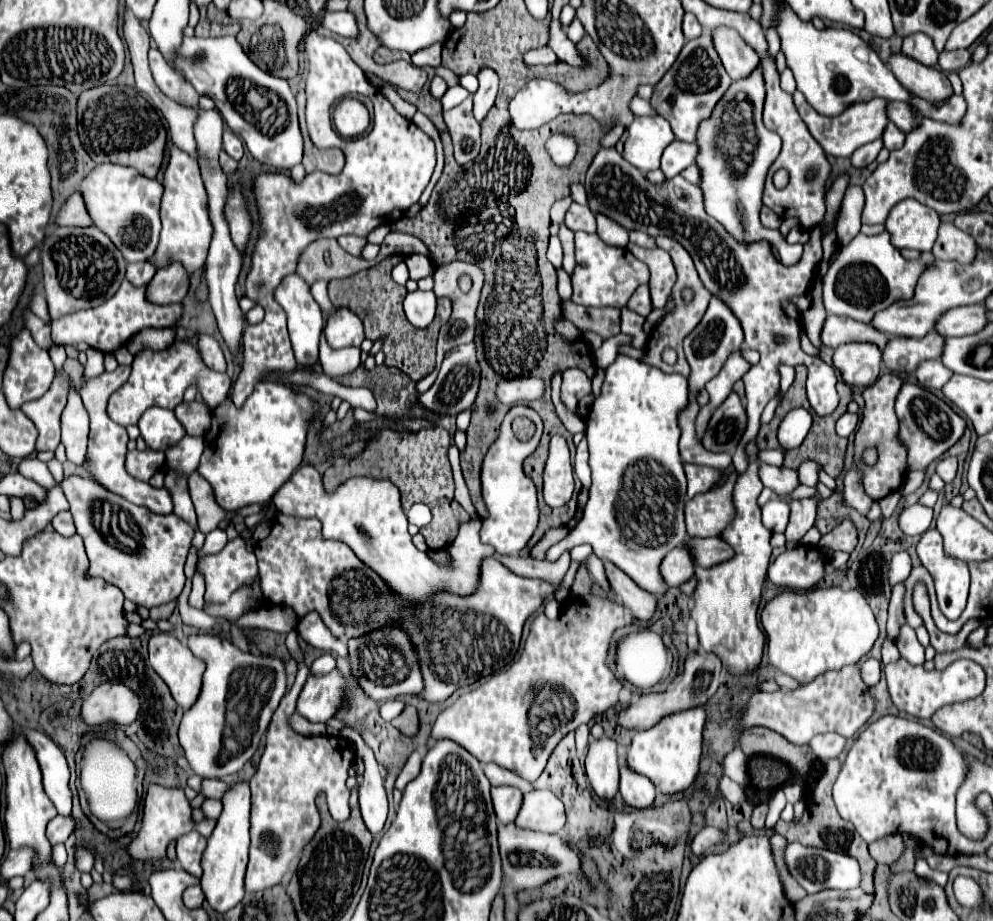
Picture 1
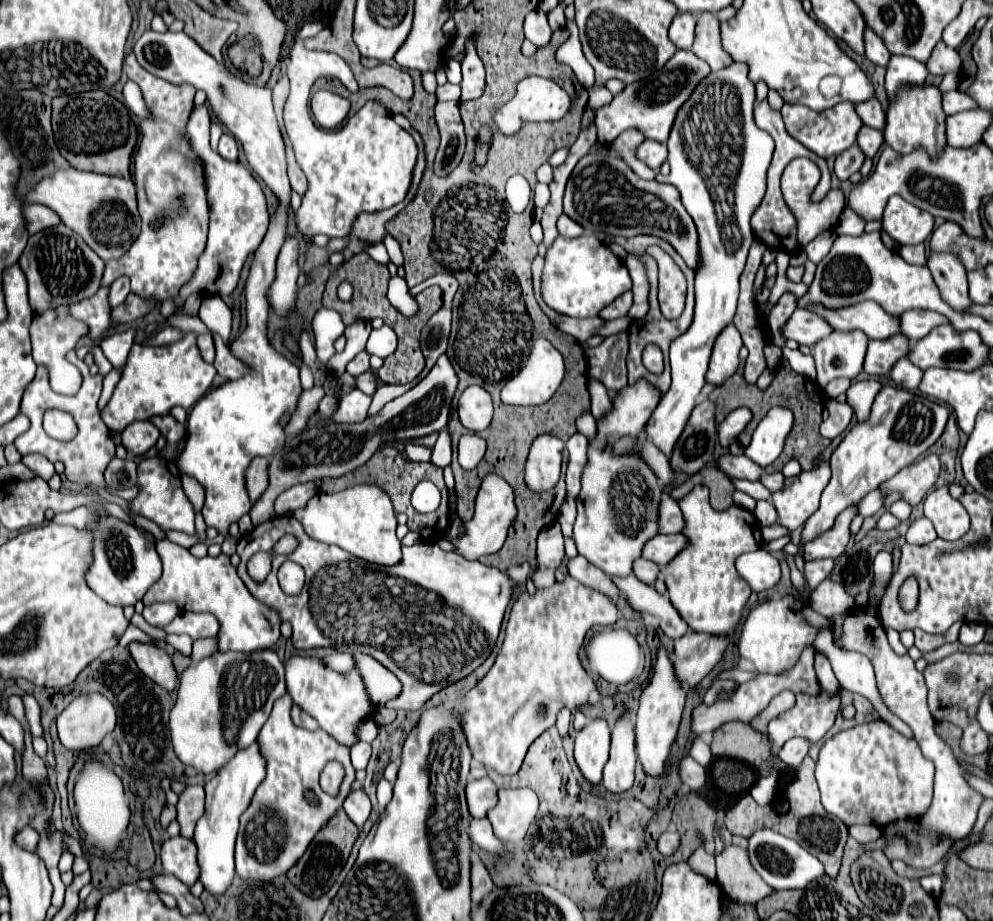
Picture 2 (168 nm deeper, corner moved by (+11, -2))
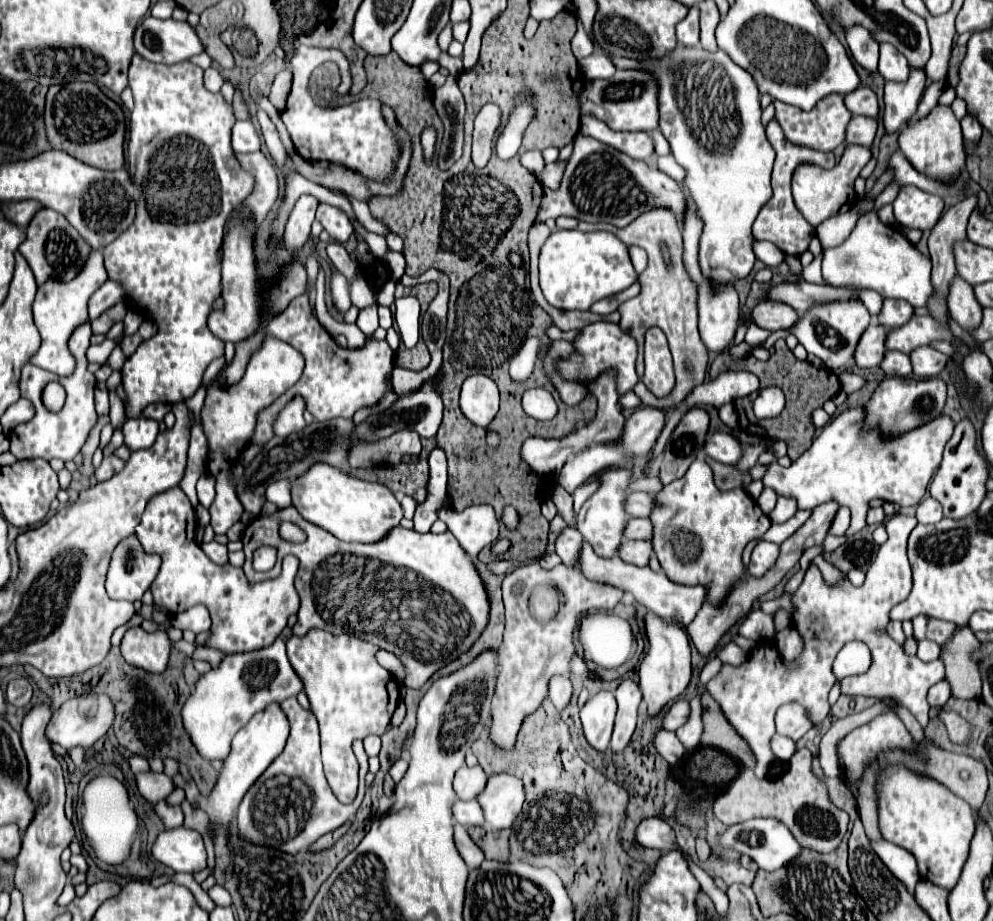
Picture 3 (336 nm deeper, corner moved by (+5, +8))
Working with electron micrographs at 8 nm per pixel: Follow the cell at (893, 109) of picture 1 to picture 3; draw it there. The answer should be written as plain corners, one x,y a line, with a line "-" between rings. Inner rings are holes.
858,87
854,93
846,95
846,107
852,111
852,115
866,115
866,117
878,117
880,111
876,93
870,87

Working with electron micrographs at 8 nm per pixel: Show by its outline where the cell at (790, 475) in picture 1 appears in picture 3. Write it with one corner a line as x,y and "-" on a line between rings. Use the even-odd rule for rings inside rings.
714,433
706,441
706,453
720,463
736,465
742,459
742,445
730,433

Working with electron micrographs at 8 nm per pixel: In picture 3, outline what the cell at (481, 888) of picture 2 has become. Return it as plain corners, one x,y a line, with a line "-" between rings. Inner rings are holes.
456,825
456,829
454,829
454,841
456,841
458,851
462,853
466,865
470,869
478,869
486,857
484,857
482,849
478,849
478,845
472,841
472,837
468,835
468,831
462,825

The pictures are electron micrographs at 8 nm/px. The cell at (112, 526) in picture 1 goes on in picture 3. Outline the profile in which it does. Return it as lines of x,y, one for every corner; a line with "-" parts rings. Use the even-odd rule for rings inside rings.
136,535
122,539
110,559
106,591
110,599
136,601
152,585
160,569
160,555
146,553

